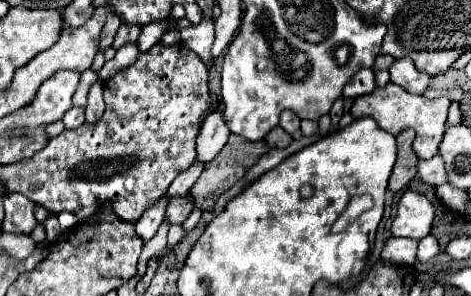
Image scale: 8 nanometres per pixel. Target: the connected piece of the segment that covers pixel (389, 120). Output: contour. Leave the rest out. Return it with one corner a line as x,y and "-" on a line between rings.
387,83
385,87
377,87
373,93
369,95
359,95
351,107
351,115
355,119
361,117
371,117
377,121
377,125
391,133
391,135
399,135
403,129
413,127
417,131
415,137
415,145
413,151
417,153
419,159
431,159
433,155
437,155
441,137
445,133
445,121
447,121
447,111
449,111
451,101
447,97
437,97
437,99
427,99
423,95
411,95
407,93
403,87
395,85
395,83

